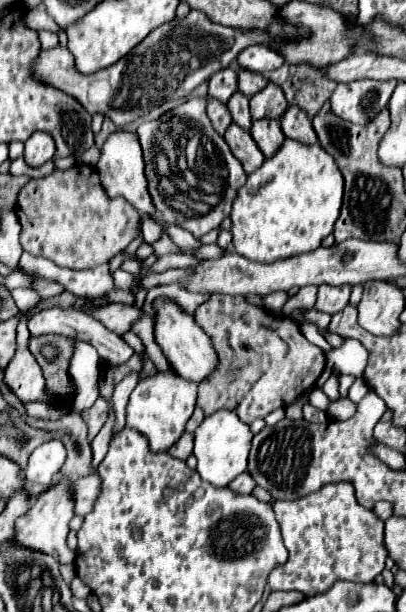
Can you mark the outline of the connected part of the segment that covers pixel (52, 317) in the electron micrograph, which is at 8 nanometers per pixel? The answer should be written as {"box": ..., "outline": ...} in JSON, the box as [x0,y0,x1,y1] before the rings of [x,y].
{"box":[29,307,133,365],"outline":[[[51,307],[51,309],[43,309],[37,311],[31,319],[29,319],[29,331],[31,335],[47,335],[47,333],[57,333],[57,335],[65,335],[65,337],[73,337],[77,341],[85,341],[91,343],[99,357],[109,361],[111,365],[121,365],[125,361],[129,361],[129,357],[133,355],[133,349],[121,339],[117,337],[113,331],[109,331],[101,321],[97,321],[95,317],[77,311],[77,309],[63,309],[63,307]]]}

